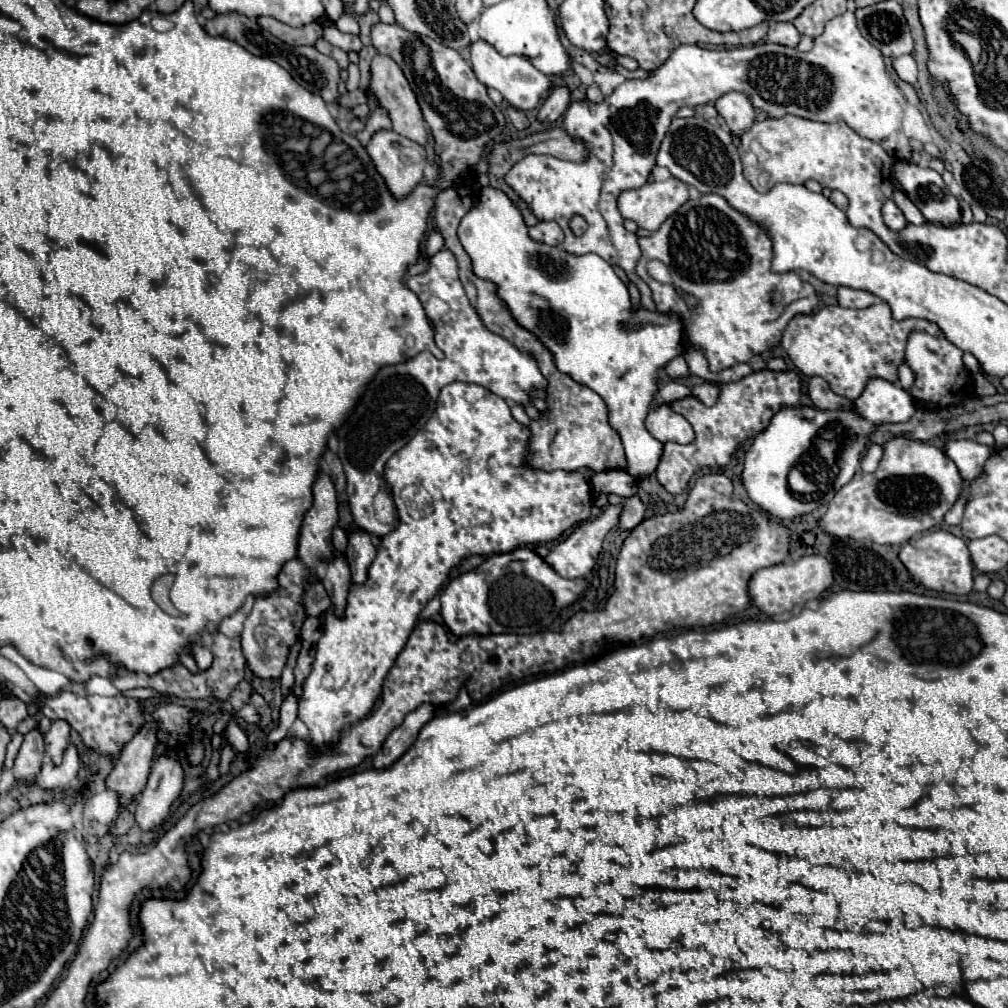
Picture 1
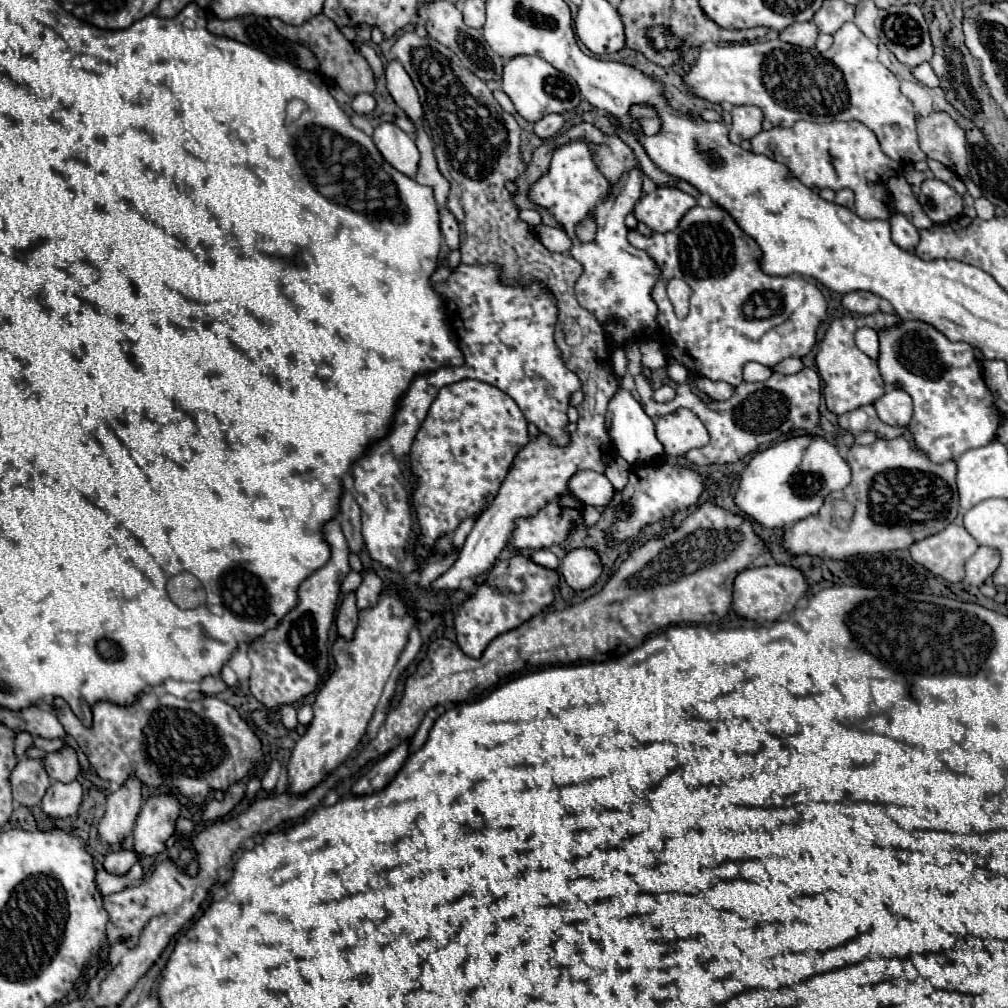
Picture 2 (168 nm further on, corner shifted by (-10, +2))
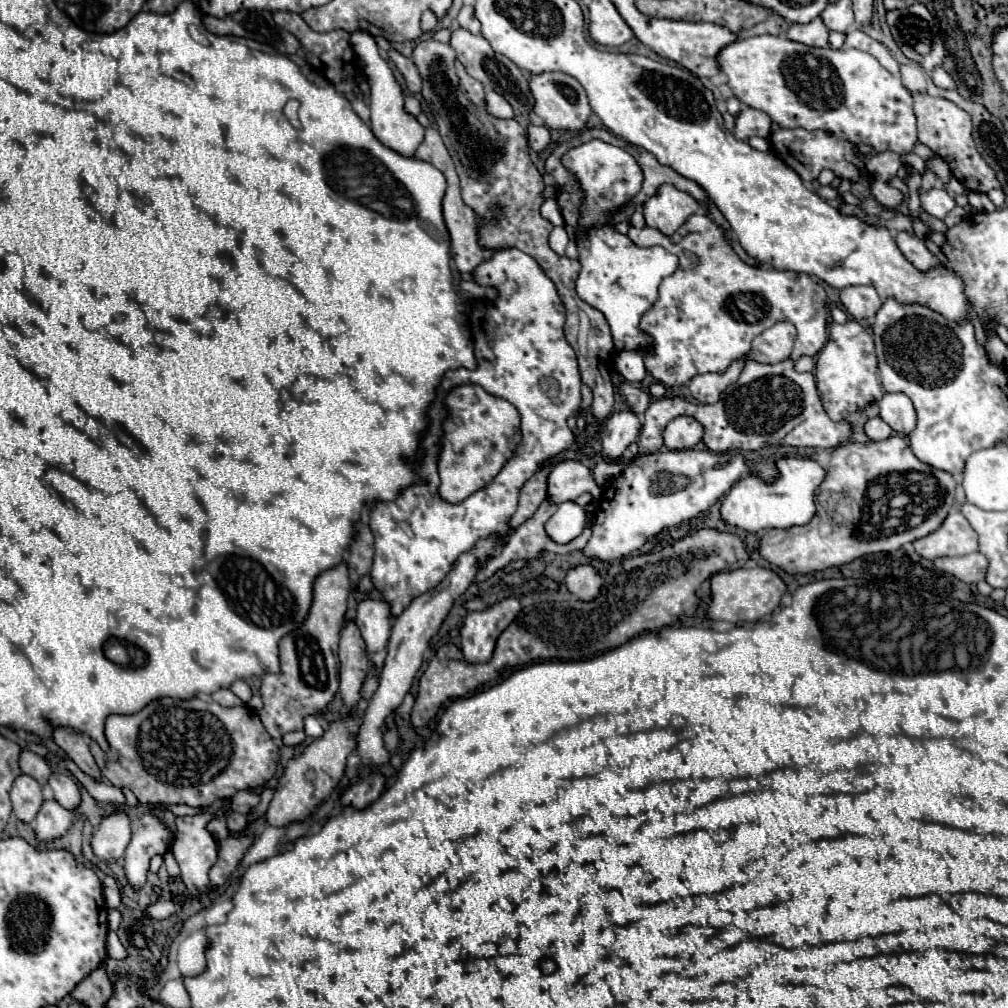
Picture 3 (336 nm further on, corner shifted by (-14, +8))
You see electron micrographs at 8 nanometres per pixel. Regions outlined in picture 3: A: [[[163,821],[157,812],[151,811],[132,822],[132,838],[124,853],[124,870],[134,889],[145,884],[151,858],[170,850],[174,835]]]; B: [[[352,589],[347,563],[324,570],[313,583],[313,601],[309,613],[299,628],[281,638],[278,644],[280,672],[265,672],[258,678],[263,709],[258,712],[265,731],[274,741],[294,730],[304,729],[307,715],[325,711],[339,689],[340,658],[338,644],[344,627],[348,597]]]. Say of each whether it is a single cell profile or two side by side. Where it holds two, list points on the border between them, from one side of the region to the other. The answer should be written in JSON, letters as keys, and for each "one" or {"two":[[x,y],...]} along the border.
{"A":"one","B":"one"}

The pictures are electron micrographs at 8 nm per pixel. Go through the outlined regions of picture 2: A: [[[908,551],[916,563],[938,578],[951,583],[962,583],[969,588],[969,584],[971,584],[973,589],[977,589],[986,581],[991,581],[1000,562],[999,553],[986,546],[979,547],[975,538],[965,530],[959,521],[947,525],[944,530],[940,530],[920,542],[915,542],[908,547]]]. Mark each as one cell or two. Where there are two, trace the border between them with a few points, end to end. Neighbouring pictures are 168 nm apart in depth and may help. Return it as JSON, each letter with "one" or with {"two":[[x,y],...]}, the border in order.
{"A":{"two":[[980,547],[963,564],[962,582]]}}

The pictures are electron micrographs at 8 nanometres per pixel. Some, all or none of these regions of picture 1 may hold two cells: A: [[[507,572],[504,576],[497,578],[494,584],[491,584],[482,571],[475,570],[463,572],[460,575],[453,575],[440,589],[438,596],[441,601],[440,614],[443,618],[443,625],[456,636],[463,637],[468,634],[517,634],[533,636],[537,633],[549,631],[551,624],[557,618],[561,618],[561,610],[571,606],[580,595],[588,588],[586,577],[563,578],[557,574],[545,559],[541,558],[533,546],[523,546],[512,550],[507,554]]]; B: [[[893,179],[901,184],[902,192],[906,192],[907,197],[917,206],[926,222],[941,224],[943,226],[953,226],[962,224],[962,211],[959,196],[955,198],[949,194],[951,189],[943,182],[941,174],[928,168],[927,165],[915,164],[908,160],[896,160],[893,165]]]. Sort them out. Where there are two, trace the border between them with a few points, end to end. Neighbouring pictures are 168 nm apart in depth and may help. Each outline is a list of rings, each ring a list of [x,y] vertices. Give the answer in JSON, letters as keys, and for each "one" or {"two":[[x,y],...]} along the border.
{"A":"one","B":"one"}

